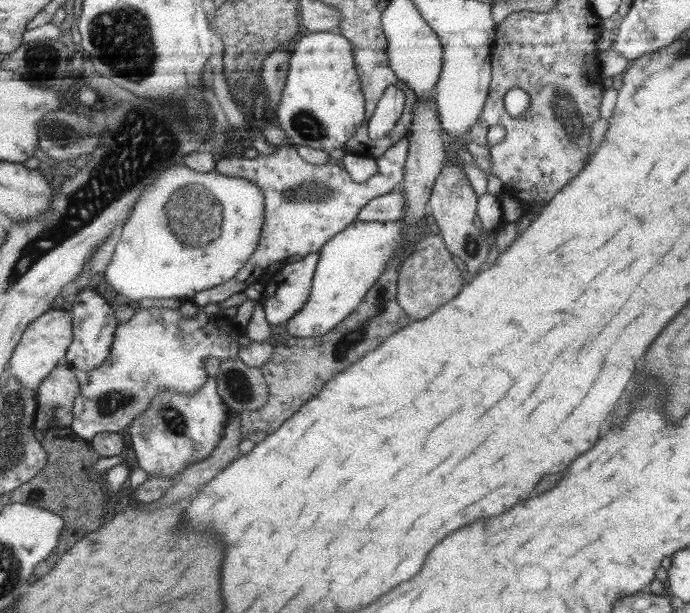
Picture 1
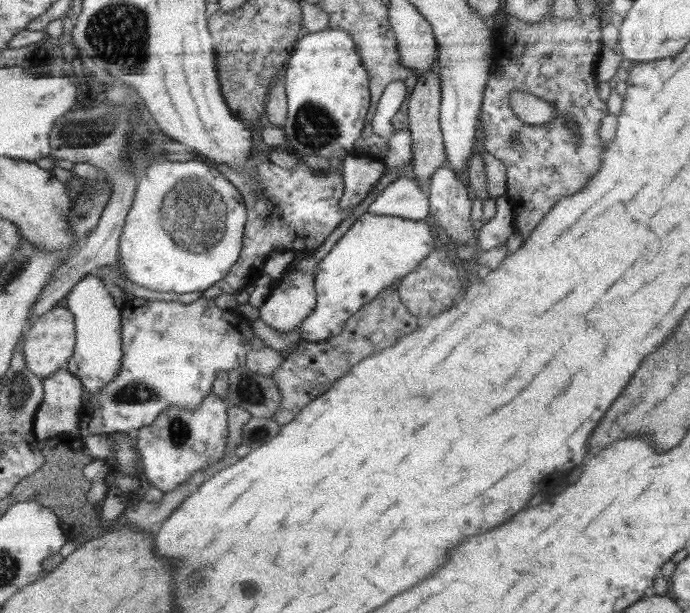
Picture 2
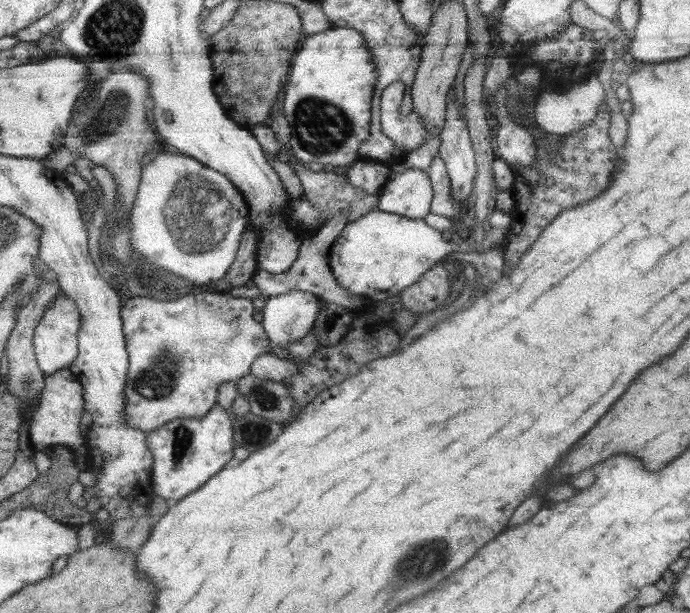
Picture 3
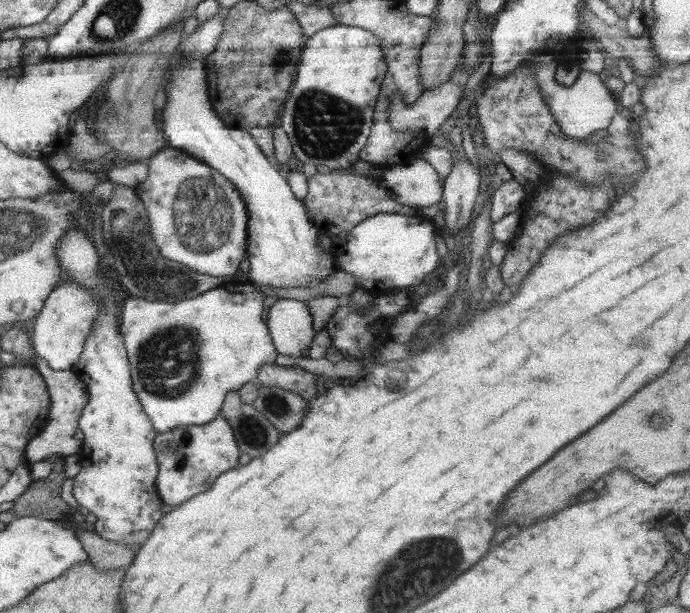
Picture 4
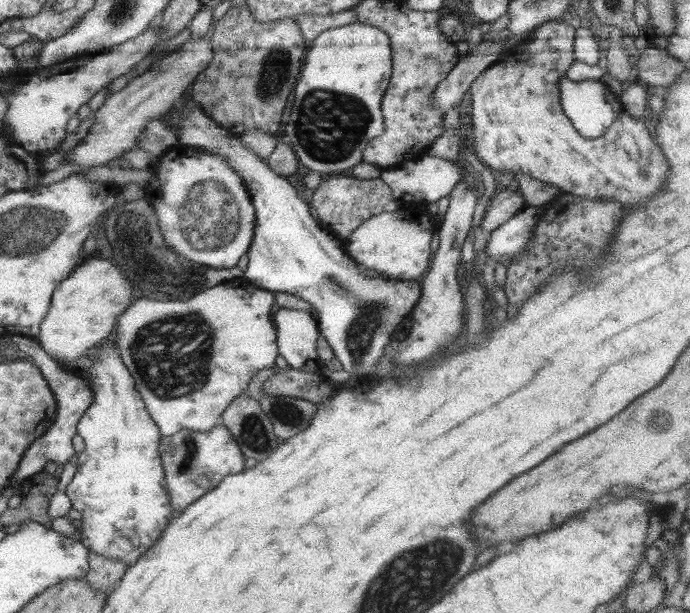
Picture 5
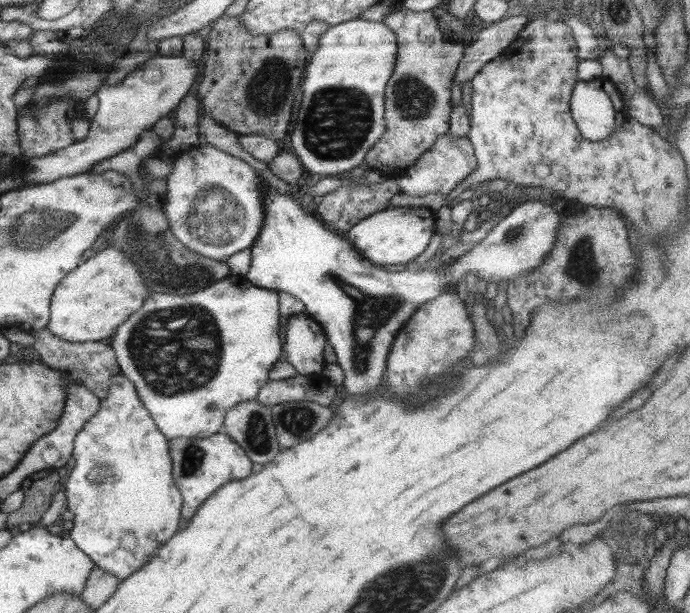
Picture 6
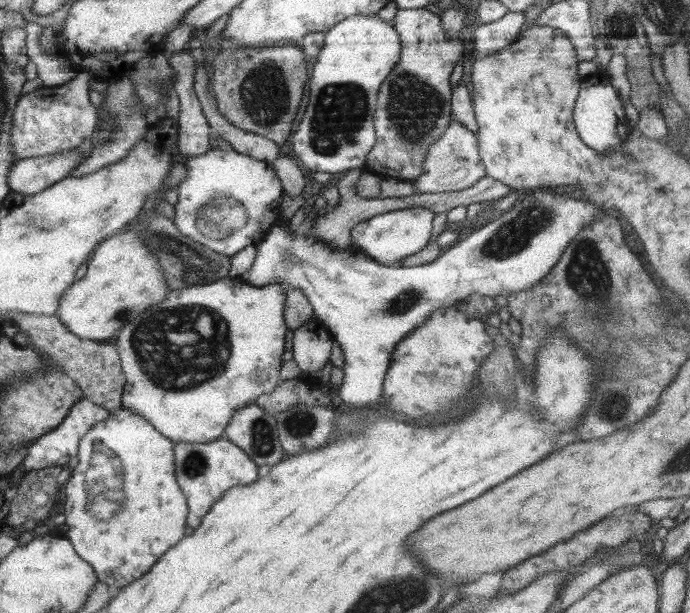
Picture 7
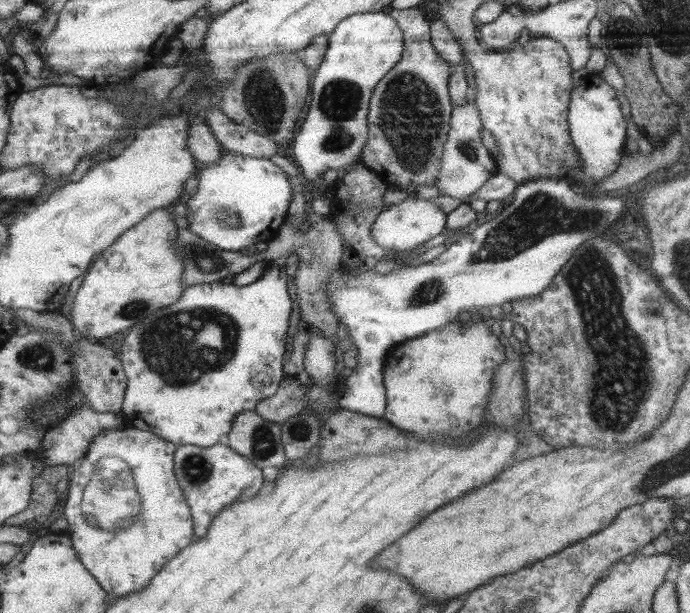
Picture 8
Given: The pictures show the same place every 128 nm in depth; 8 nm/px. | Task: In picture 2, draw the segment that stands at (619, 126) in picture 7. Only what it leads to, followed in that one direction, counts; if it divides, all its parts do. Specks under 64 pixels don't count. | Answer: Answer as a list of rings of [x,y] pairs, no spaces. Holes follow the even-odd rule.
[[[514,90],[509,95],[510,110],[516,118],[529,125],[540,125],[556,117],[556,110],[547,100],[529,92]]]

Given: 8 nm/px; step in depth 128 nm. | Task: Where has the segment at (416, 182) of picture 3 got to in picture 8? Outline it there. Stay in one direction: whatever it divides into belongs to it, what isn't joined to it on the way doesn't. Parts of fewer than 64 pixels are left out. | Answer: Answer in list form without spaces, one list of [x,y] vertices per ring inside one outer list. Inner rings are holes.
[[[474,101],[453,106],[450,130],[444,143],[444,152],[440,161],[441,167],[437,180],[434,180],[434,186],[438,188],[442,196],[467,199],[480,190],[488,178],[498,172],[496,161],[490,151],[482,145],[480,133],[482,128],[478,107]]]

